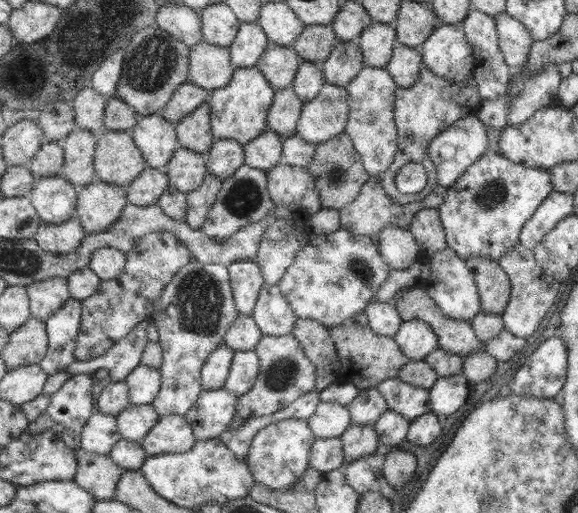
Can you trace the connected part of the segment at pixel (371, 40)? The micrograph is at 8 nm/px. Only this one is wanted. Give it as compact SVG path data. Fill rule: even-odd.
M372 23L356 39L362 51L363 64L384 69L391 58L394 30L390 24Z

